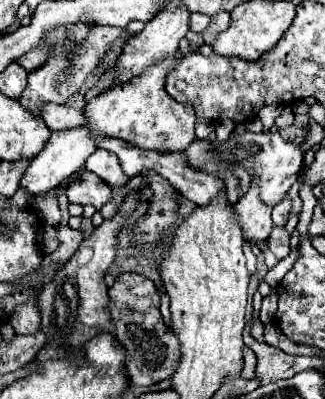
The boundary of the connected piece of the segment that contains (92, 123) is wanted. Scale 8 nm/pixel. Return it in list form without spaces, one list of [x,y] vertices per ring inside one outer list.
[[[178,49],[176,53],[172,53],[172,57],[160,61],[160,65],[150,65],[148,69],[144,69],[144,73],[136,75],[128,83],[112,87],[110,91],[92,99],[84,109],[86,123],[76,129],[54,131],[48,139],[48,145],[44,145],[38,157],[32,159],[20,181],[20,187],[32,195],[42,195],[50,189],[56,189],[60,181],[68,179],[84,167],[86,159],[98,149],[98,139],[104,137],[122,139],[140,149],[154,149],[160,153],[186,149],[188,143],[194,139],[196,113],[190,105],[176,103],[176,99],[166,93],[166,75],[176,69],[182,57],[184,53]]]

